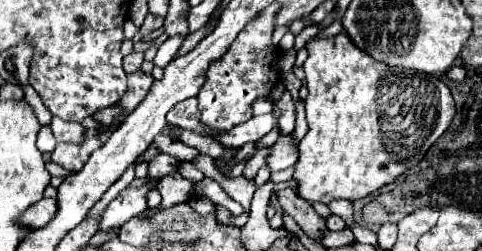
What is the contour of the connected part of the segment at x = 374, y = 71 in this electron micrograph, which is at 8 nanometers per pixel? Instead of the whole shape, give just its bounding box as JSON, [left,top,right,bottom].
[294,31,456,201]

